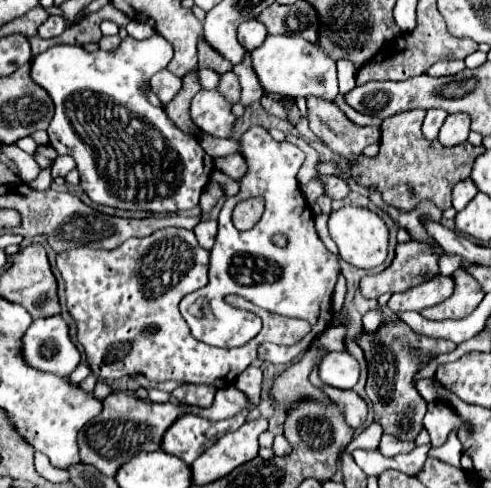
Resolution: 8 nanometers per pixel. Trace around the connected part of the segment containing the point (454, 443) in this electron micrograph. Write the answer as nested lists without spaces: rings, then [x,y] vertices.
[[[451,432],[449,438],[447,438],[447,442],[445,442],[443,446],[431,448],[431,452],[429,452],[429,456],[439,458],[439,460],[445,460],[445,462],[453,464],[455,468],[461,466],[461,464],[459,464],[461,454],[463,454],[463,446],[461,446],[461,442],[459,442],[459,438],[457,438],[457,432]]]

